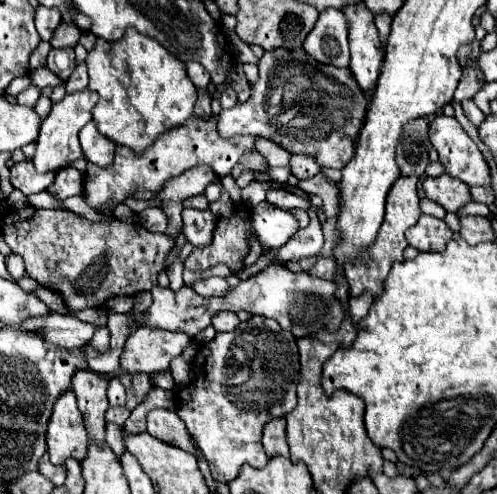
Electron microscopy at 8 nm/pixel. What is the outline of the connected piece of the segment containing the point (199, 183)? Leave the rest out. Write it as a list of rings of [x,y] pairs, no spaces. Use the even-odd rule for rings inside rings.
[[[195,166],[189,168],[187,172],[183,172],[181,176],[171,178],[157,194],[155,200],[161,202],[161,210],[167,214],[169,218],[169,230],[167,234],[171,234],[173,238],[181,232],[181,210],[183,210],[183,200],[203,194],[207,184],[211,184],[215,178],[215,172],[211,172],[211,168],[207,166]]]

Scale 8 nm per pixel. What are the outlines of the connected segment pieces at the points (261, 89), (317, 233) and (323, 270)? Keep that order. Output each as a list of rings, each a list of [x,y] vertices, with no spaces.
[[[303,48],[297,50],[273,50],[265,52],[259,60],[259,80],[251,86],[251,98],[239,102],[231,110],[221,110],[217,130],[221,136],[253,134],[283,146],[291,154],[307,154],[317,160],[321,168],[341,170],[353,156],[353,140],[357,138],[367,112],[365,92],[355,82],[349,68],[335,68],[331,64],[319,64],[307,56]]]
[[[309,210],[311,216],[311,224],[305,230],[299,230],[283,248],[269,252],[271,258],[277,258],[281,262],[287,260],[301,260],[301,258],[311,258],[317,256],[323,248],[323,232],[317,220],[317,214],[313,210]]]
[[[319,256],[317,264],[307,274],[317,276],[317,278],[323,278],[323,280],[333,280],[333,276],[335,276],[335,260]]]

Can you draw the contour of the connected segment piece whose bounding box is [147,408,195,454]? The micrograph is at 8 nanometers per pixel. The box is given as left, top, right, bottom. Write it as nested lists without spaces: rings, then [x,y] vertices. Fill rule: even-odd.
[[[165,408],[151,410],[147,414],[147,432],[163,442],[167,440],[167,442],[179,446],[181,450],[195,454],[191,436],[189,436],[183,420],[179,420],[179,416],[171,410],[165,410]]]

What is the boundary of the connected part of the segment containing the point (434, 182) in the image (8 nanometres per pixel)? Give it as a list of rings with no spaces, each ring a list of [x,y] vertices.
[[[447,174],[437,176],[437,178],[427,176],[423,180],[423,190],[425,190],[427,198],[435,200],[449,212],[457,212],[463,204],[467,204],[471,200],[469,186],[463,184],[461,180],[455,180],[453,176],[447,176]]]

